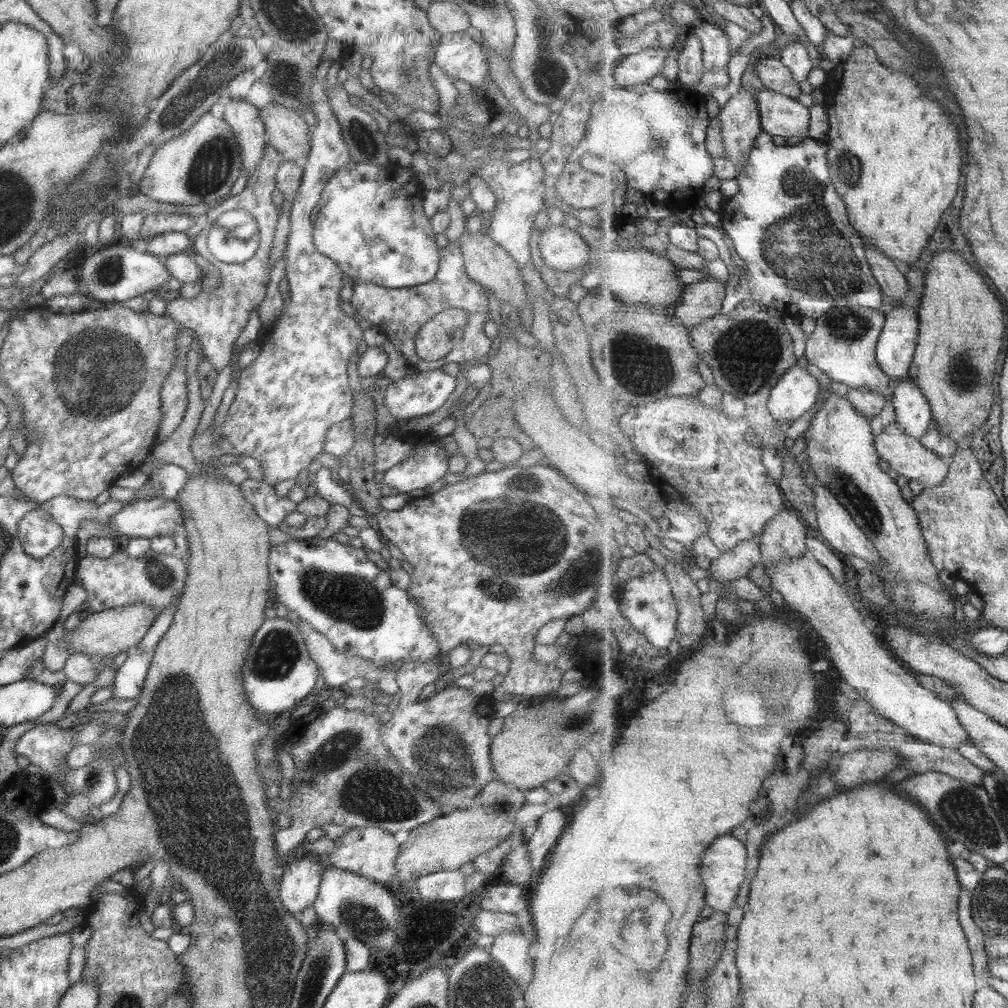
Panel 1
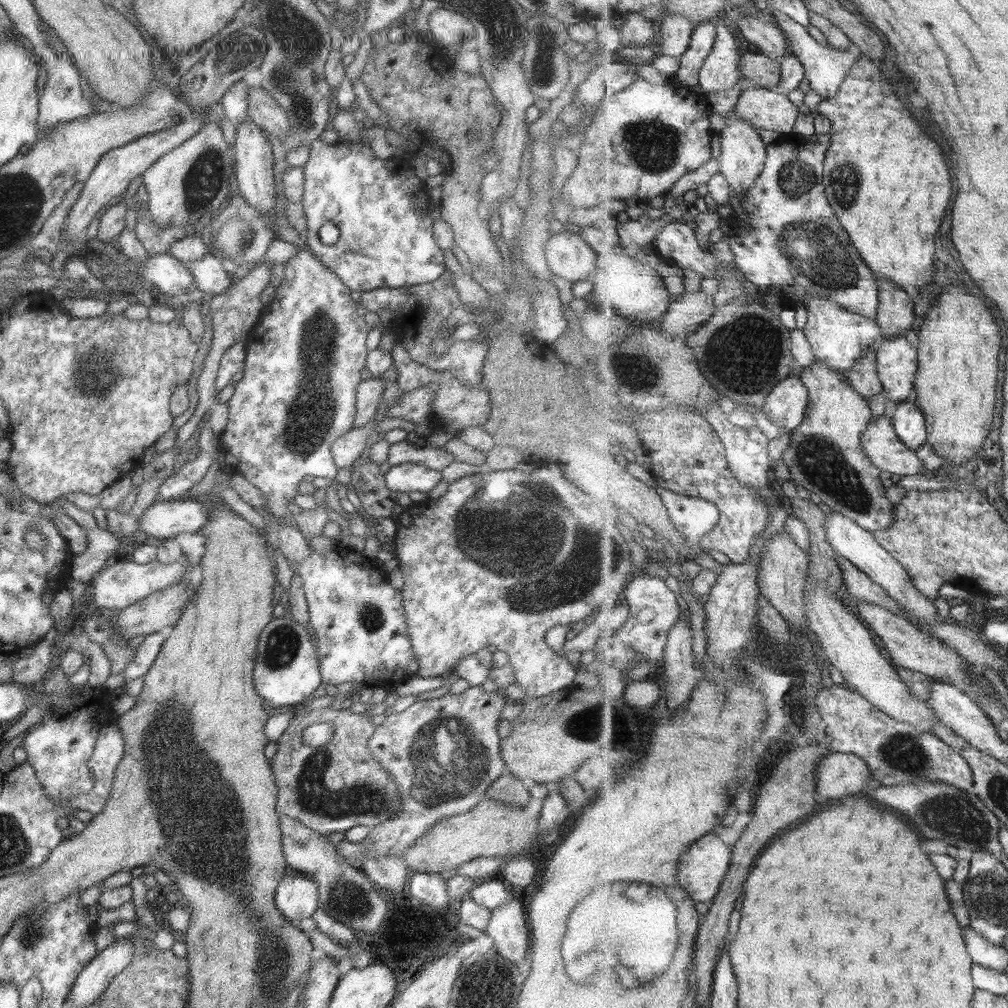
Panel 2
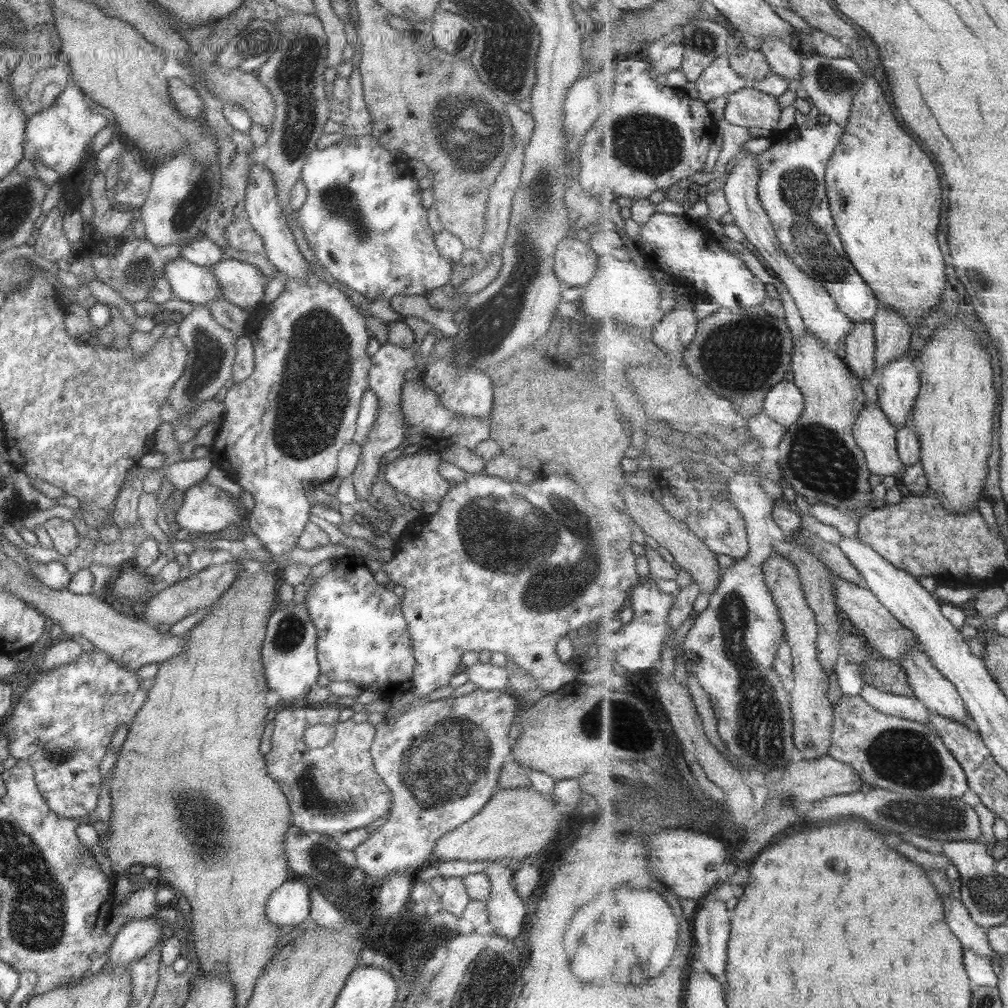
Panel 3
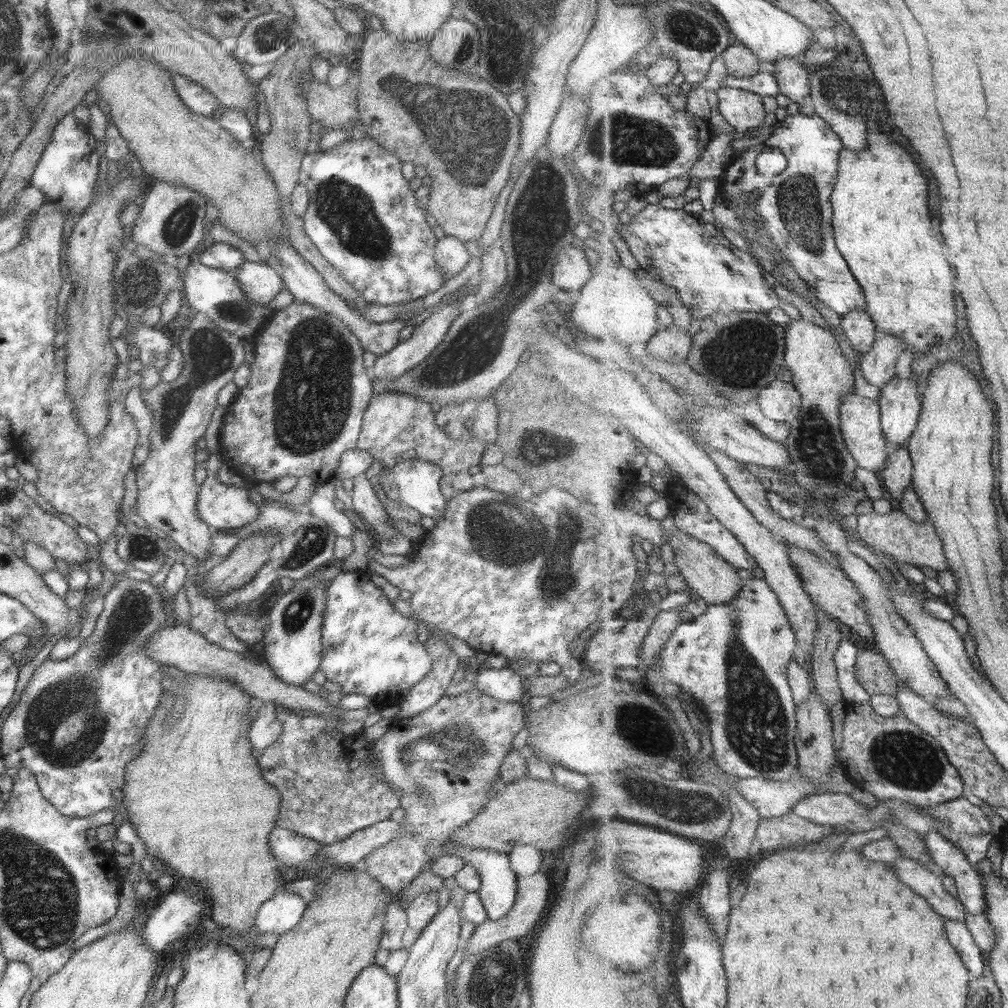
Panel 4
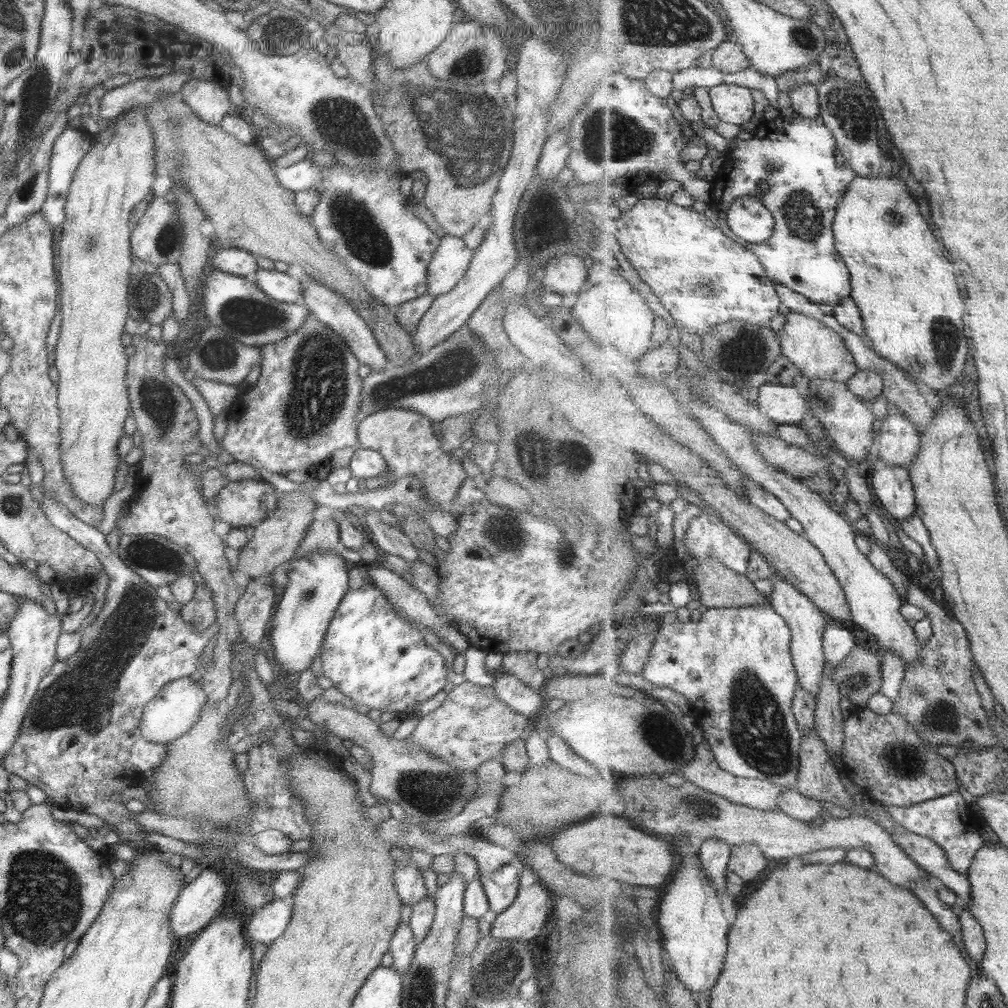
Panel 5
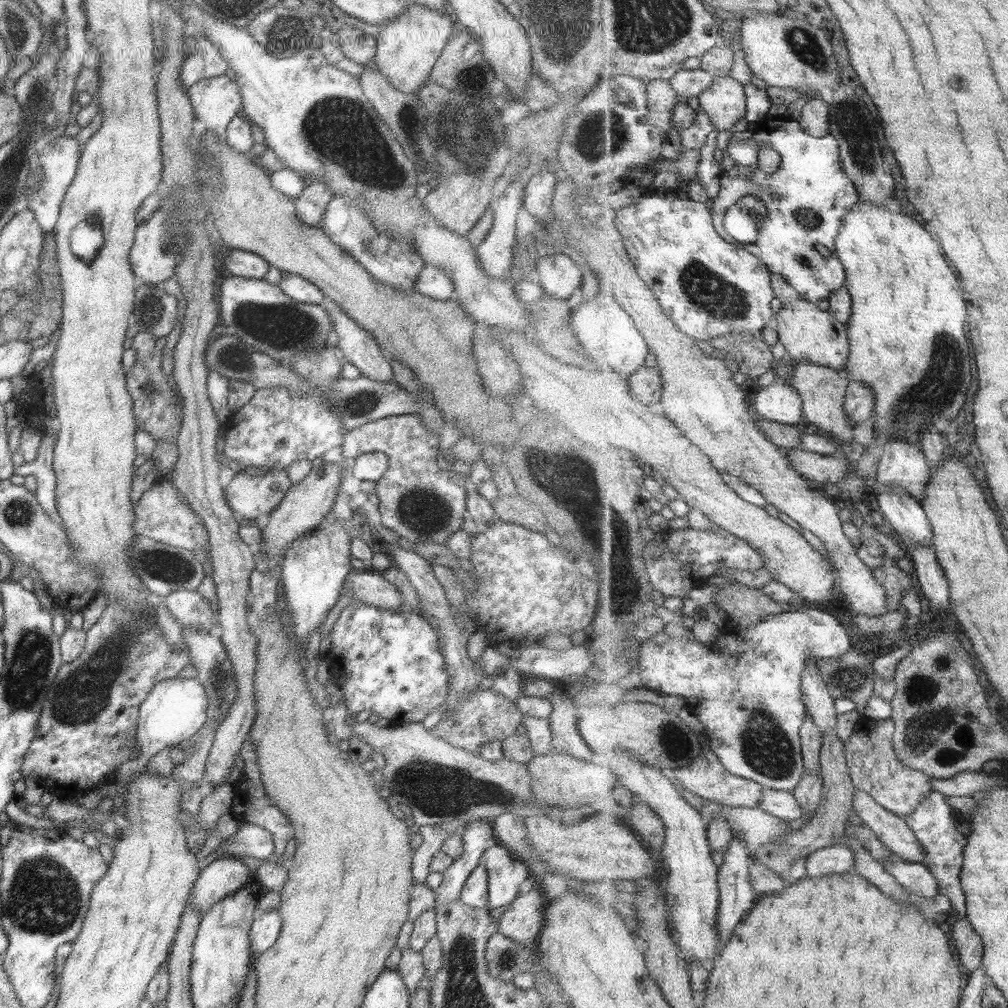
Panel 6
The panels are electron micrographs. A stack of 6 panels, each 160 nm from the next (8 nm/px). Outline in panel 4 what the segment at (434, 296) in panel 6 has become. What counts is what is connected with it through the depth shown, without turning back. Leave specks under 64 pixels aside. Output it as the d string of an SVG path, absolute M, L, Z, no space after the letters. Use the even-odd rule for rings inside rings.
M445 235L436 239L433 256L436 267L441 271L445 281L461 272L463 266L471 258L465 245L460 240Z

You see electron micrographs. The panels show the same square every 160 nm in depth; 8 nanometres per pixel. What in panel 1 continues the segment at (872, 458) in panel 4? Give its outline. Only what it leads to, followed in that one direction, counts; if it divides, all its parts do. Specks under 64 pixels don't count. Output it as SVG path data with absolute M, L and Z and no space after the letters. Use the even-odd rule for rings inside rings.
M897 423L885 426L885 430L875 436L874 443L879 456L889 464L891 469L907 479L916 480L923 488L932 489L943 484L949 474L950 459L941 458L935 451L923 446L919 438L909 436Z

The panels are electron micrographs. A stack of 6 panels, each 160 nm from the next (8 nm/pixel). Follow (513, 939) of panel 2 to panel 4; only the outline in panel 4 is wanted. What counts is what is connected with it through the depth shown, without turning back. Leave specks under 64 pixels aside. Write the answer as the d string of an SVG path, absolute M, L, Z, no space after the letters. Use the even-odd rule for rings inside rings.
M449 840L436 846L435 856L456 853L461 857L465 865L472 866L479 875L480 883L476 890L479 900L483 905L485 914L490 921L495 922L499 918L503 918L506 912L511 908L516 897L516 874L510 869L508 863L507 853L500 853L499 851L470 849L467 847L460 847L449 842Z

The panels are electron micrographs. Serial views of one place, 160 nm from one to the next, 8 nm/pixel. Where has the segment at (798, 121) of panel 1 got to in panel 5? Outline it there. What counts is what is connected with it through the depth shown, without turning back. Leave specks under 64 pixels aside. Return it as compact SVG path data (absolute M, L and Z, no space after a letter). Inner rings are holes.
M724 84L710 89L714 109L723 122L748 124L755 116L755 100L751 89L736 84Z

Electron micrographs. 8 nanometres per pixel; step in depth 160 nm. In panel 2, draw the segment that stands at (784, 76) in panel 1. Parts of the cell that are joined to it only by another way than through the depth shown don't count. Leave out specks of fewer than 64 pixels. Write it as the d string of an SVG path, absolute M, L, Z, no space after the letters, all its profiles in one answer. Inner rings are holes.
M743 49L740 56L740 72L747 85L766 87L772 91L780 90L780 61L763 53Z

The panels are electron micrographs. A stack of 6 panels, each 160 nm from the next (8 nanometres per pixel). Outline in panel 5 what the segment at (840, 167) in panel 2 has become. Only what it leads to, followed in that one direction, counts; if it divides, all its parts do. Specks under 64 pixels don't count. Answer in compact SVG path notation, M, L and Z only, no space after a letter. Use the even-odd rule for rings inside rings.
M857 176L855 181L851 183L850 188L847 189L846 196L843 197L842 202L839 202L839 208L837 215L834 219L834 235L836 238L836 249L846 262L848 269L851 273L852 279L852 297L861 309L861 316L864 320L866 328L866 337L871 341L871 348L874 352L882 358L891 361L893 364L897 364L901 370L905 372L912 372L914 378L918 382L923 382L927 387L935 390L945 390L945 388L951 388L957 378L963 374L963 368L965 368L965 362L967 362L967 350L969 350L969 342L967 342L967 336L965 336L965 304L961 300L961 290L959 290L959 282L955 278L955 270L953 270L953 264L951 260L945 256L945 246L943 242L937 240L937 236L933 234L931 226L927 224L927 220L921 216L919 212L919 204L915 202L915 198L909 194L909 188L905 182L901 182L899 178L895 176L883 176L881 178L869 178Z

